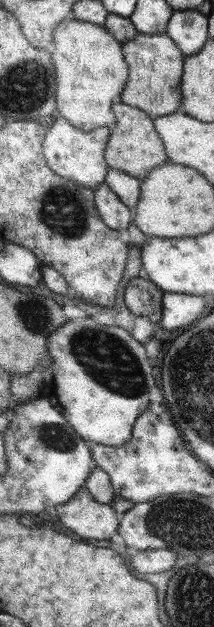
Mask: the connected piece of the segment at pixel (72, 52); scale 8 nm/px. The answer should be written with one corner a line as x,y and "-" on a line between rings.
72,18
62,21
52,33
48,52
57,62
57,110
73,127
82,131
95,130
99,127
110,131
116,126
116,116
112,114
113,98
119,99
124,85
128,82
128,63
124,61
123,46
106,32
104,27
80,22

